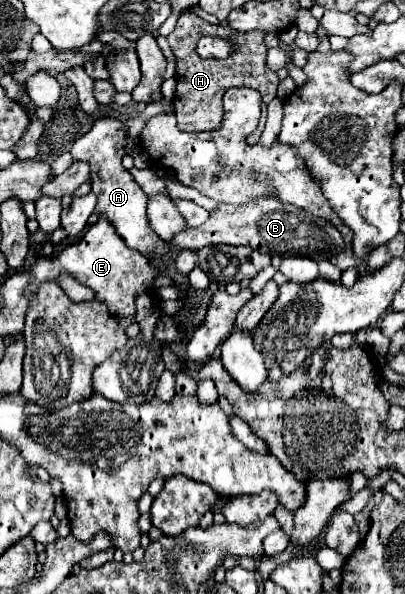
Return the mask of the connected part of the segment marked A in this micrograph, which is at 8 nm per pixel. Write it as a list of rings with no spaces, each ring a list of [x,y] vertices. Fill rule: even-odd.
[[[110,117],[96,119],[94,127],[72,145],[70,155],[74,161],[88,161],[90,163],[90,183],[92,183],[92,191],[98,197],[96,213],[106,215],[110,219],[110,223],[114,225],[118,235],[126,241],[126,245],[130,245],[132,249],[136,249],[144,255],[152,255],[160,237],[152,231],[148,217],[146,217],[146,201],[148,201],[146,193],[136,185],[132,175],[122,165],[122,157],[126,155],[126,151],[124,151],[124,125],[116,119],[110,119]]]

